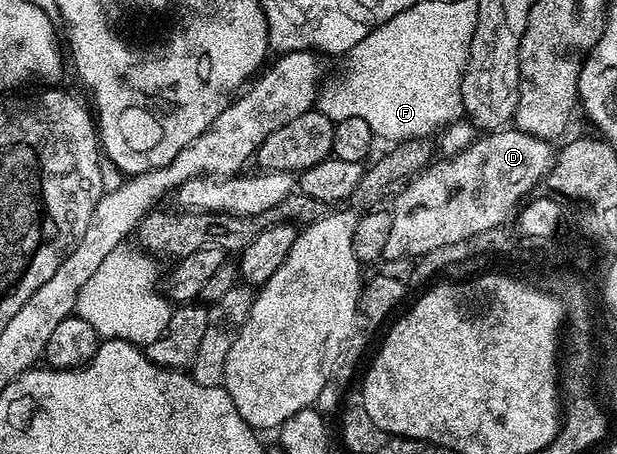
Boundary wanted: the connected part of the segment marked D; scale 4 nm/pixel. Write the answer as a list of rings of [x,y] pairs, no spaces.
[[[503,129],[475,138],[471,147],[455,155],[439,158],[439,163],[431,162],[397,192],[398,200],[390,211],[392,233],[388,237],[385,258],[413,260],[440,246],[455,244],[481,230],[505,224],[506,218],[510,214],[513,216],[519,204],[531,194],[529,191],[541,179],[543,182],[549,176],[556,154],[555,148],[550,147],[553,147],[551,140],[532,137],[517,129]]]

